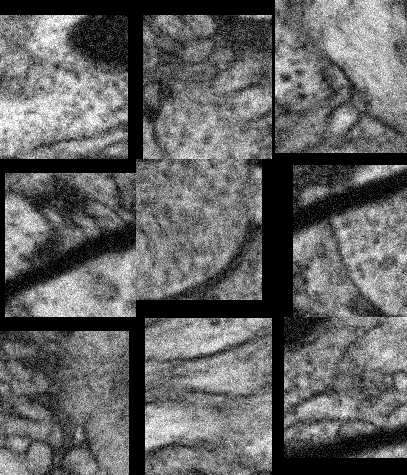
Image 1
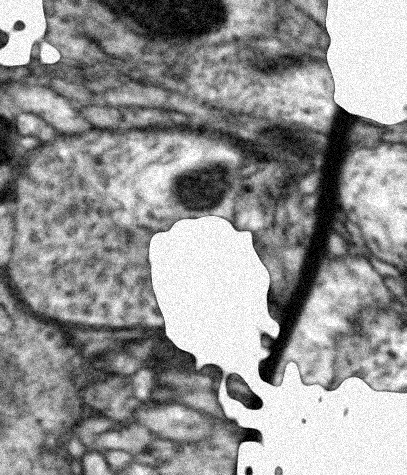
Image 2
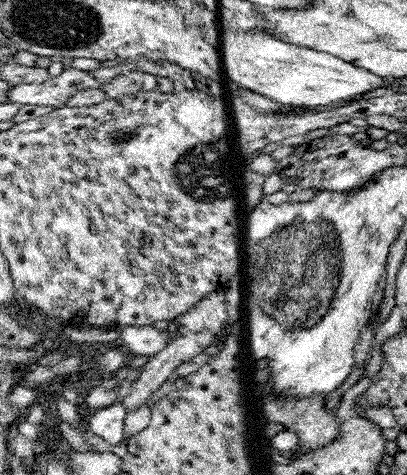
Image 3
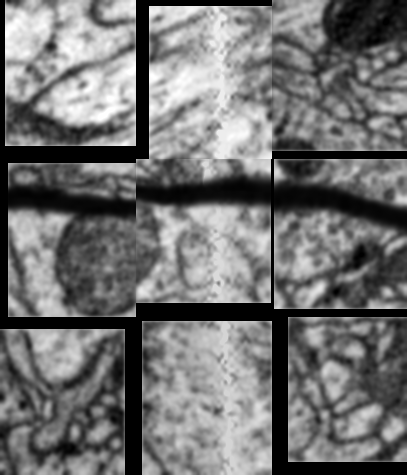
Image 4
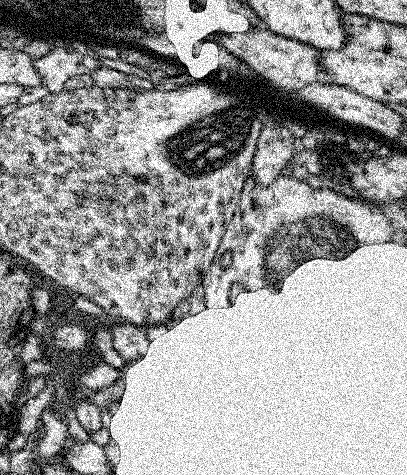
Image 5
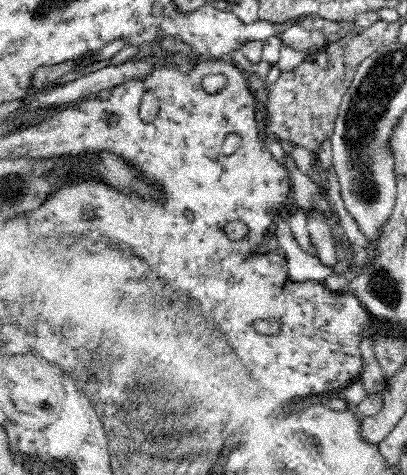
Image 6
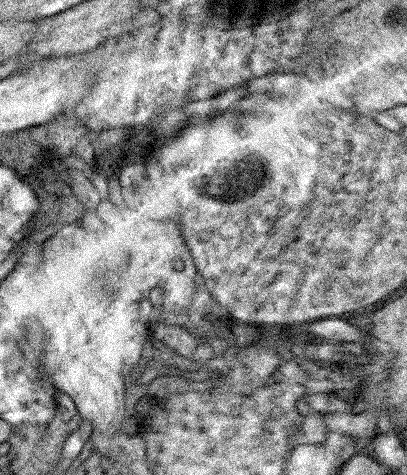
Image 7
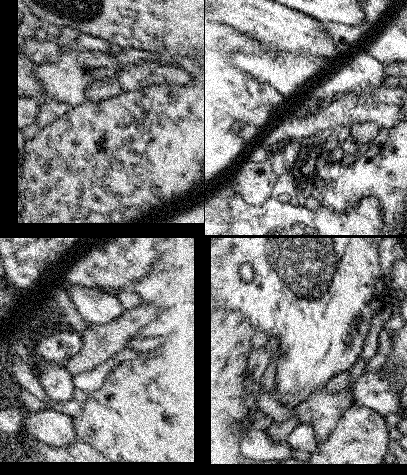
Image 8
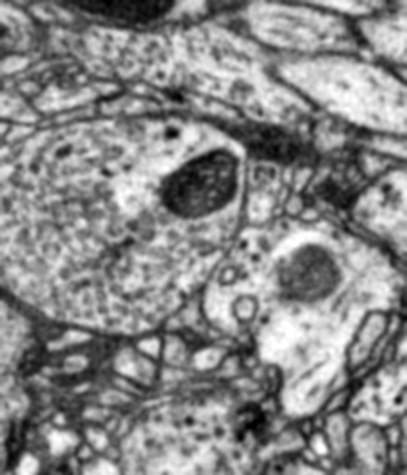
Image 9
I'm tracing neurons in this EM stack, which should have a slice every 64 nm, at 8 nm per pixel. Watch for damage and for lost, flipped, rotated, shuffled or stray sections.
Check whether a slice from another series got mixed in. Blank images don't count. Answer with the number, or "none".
6

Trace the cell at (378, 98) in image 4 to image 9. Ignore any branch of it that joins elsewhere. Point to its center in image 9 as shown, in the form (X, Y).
(56, 98)

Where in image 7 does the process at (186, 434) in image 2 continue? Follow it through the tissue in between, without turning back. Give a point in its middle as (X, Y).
(277, 397)

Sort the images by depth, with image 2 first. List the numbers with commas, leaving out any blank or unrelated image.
2, 1, 7, 9, 5, 8, 3, 4

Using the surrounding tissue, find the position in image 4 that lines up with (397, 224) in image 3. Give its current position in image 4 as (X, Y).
(13, 231)

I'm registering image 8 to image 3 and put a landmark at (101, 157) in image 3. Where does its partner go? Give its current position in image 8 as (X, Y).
(130, 168)

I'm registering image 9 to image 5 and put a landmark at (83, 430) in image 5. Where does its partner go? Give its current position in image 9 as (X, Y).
(86, 443)

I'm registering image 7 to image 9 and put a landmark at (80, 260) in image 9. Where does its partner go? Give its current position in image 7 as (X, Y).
(327, 250)

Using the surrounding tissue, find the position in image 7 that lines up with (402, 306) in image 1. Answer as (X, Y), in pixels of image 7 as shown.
(253, 310)

